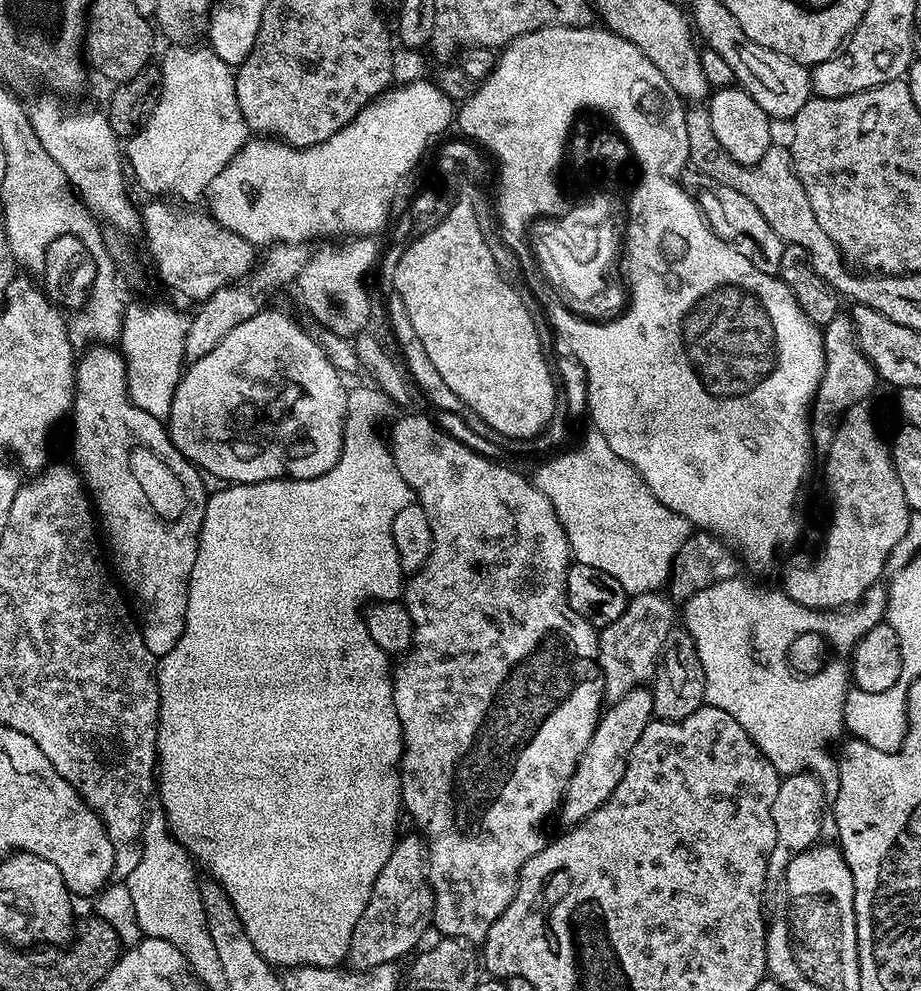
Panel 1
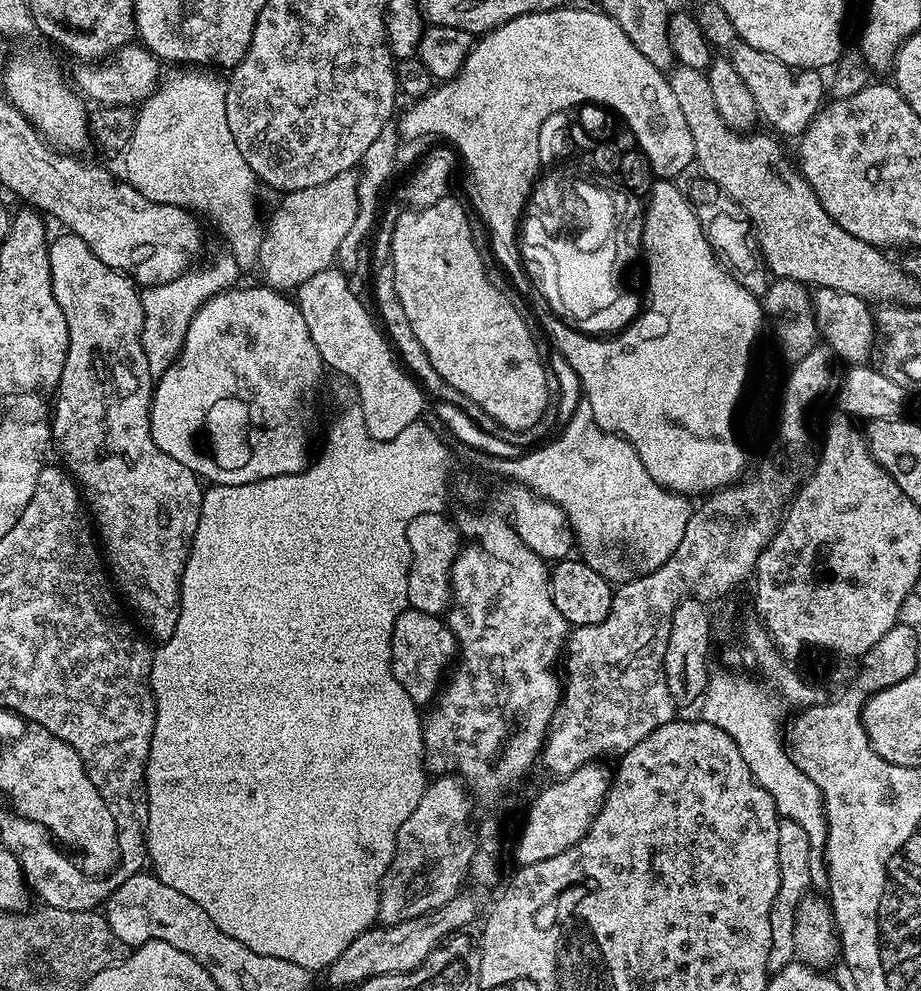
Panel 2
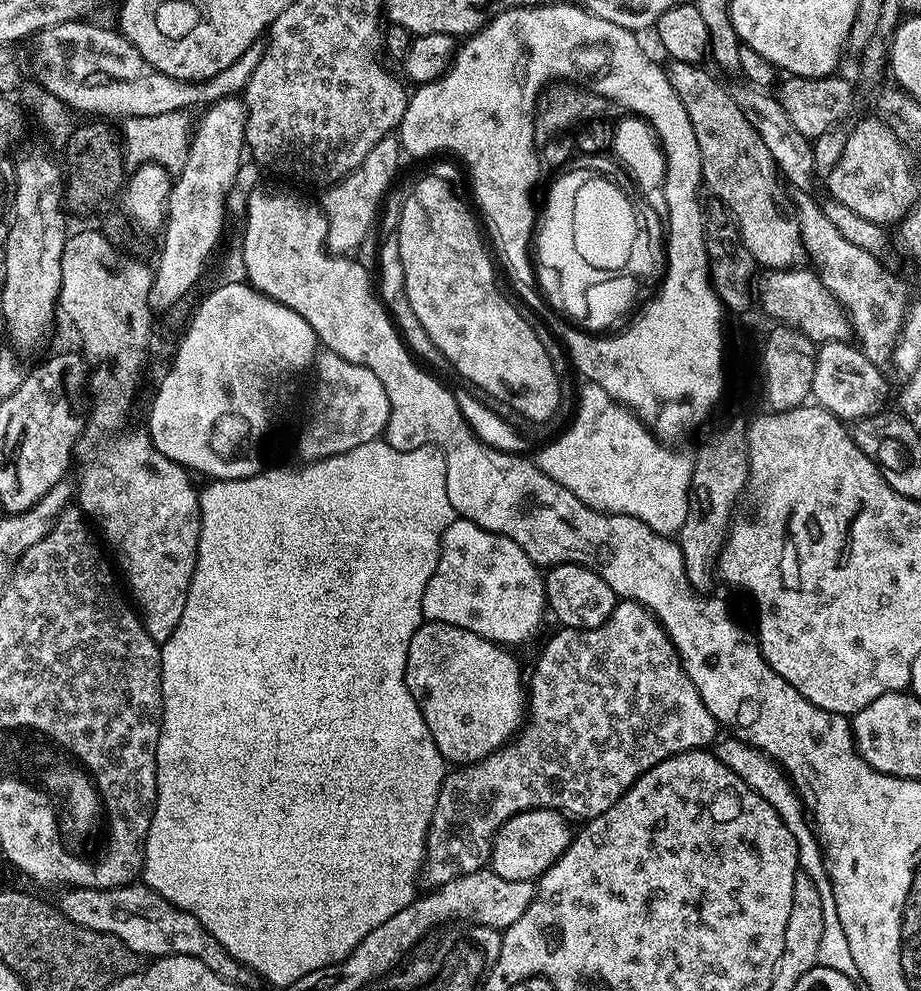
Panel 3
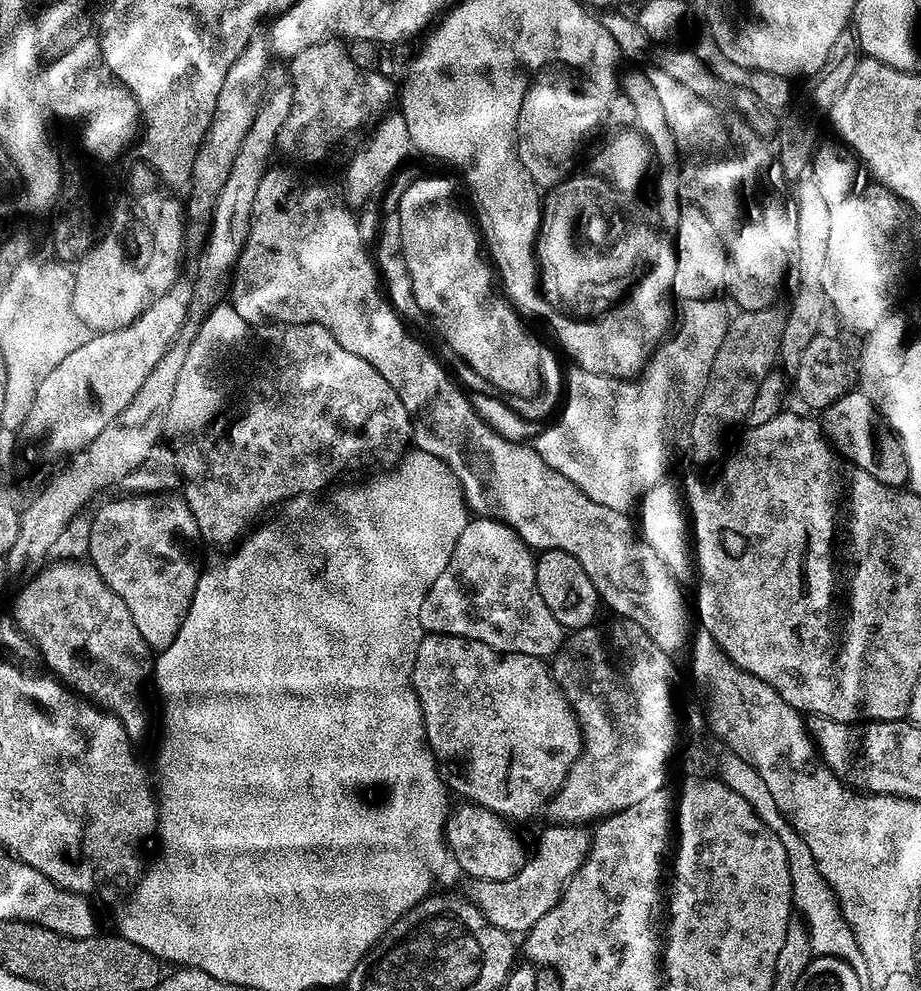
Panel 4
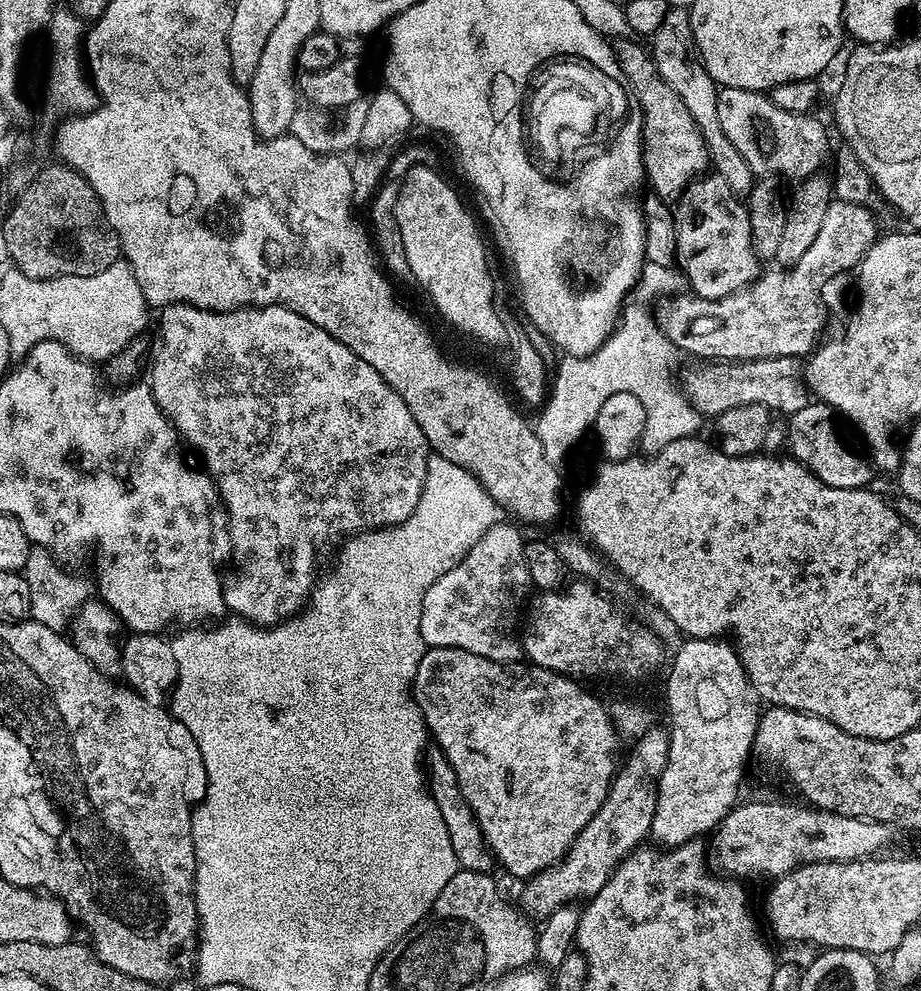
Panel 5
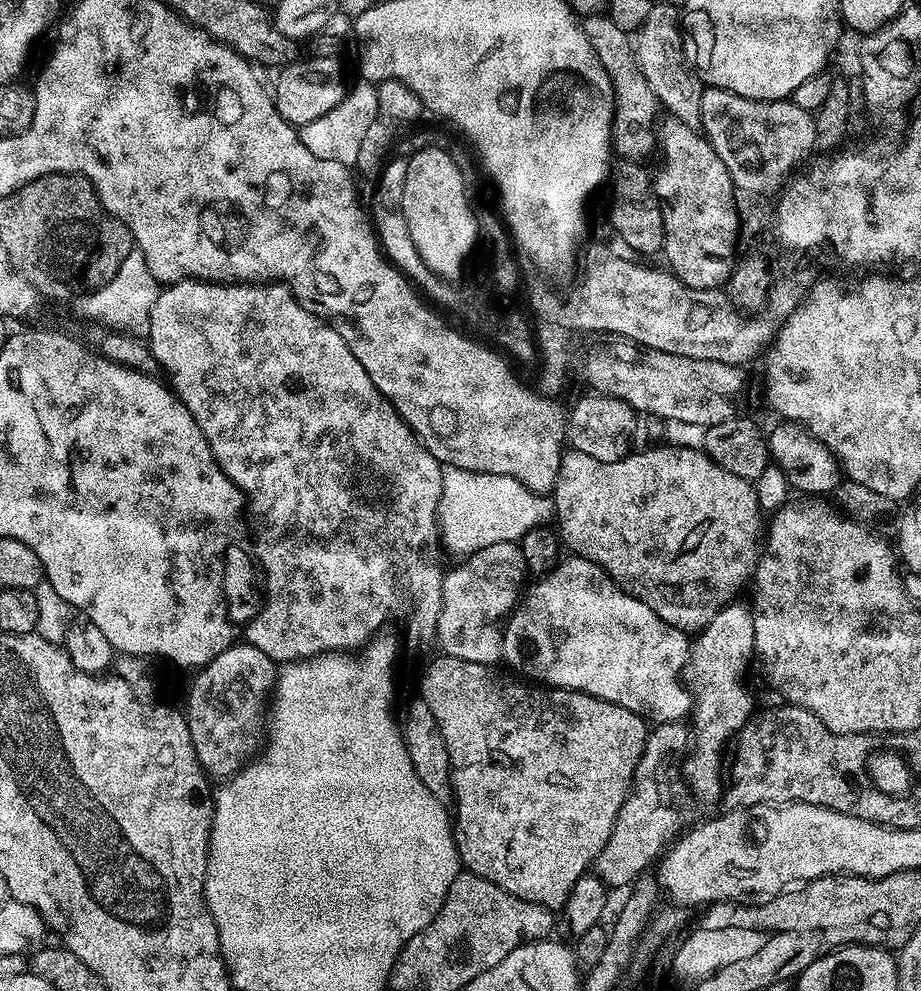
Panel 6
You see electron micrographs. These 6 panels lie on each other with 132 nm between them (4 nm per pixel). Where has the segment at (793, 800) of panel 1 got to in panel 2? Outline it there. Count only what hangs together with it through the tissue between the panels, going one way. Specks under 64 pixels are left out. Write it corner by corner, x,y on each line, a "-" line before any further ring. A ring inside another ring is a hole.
781,819
778,826
778,870
780,881
778,882
778,894
774,898
774,906
770,910
770,958
768,959
768,971
775,974
793,963
796,951
794,950
794,922
796,911
801,900
809,895
813,887
810,878
809,855
810,842
807,834
798,823

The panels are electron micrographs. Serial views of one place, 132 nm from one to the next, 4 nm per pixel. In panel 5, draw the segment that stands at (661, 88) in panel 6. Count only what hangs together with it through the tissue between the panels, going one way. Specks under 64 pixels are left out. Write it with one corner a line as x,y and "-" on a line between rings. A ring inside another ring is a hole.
669,7
666,18
662,18
662,26
658,26
656,33
650,38
652,61
656,63
656,73
682,98
686,110
690,110
690,118
698,126
702,138
708,147
711,167
717,176
728,176
732,172
745,171
744,160
738,153
728,146
726,134
722,134
722,126
718,126
718,86
710,78
700,61
700,54
696,51
694,30
690,26
690,11
687,7

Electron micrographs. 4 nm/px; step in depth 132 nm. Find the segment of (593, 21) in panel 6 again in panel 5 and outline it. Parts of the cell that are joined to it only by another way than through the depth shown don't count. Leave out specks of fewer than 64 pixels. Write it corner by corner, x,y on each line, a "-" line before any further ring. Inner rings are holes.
632,38
615,41
616,68
625,81
628,79
636,84
636,100
640,103
638,112
644,116
643,161
647,187
661,200
672,202
697,176
709,171
708,147
682,98
678,98
678,94
674,94
674,90
670,90
670,86
666,86
666,82
662,82
656,73
651,51
635,42
638,43

